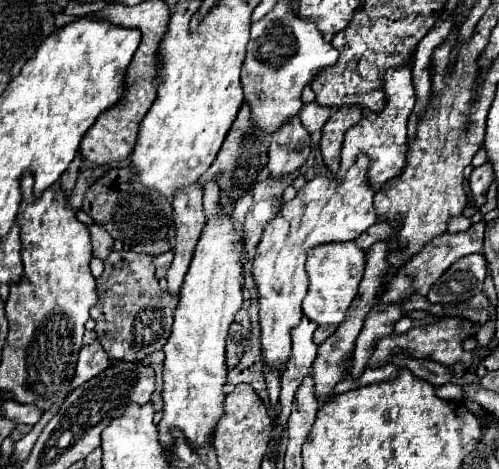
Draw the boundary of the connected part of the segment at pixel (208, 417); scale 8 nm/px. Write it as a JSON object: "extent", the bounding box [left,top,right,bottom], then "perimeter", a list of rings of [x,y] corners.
{"extent":[159,195,243,449],"perimeter":[[[221,195],[221,205],[223,205],[223,217],[213,217],[205,225],[205,233],[201,235],[201,243],[197,245],[197,251],[193,255],[193,263],[189,265],[189,271],[185,275],[183,287],[179,291],[179,305],[175,311],[175,323],[171,329],[171,335],[163,347],[165,351],[165,363],[163,363],[163,419],[159,423],[159,443],[165,449],[171,449],[175,439],[171,435],[171,429],[179,429],[185,439],[195,445],[195,447],[207,447],[219,419],[225,415],[225,391],[223,385],[227,381],[227,367],[225,367],[225,337],[227,329],[233,323],[235,313],[239,311],[243,303],[241,295],[241,265],[237,263],[239,255],[235,253],[235,239],[237,233],[233,231],[231,223],[231,213],[233,213],[233,203]]]}

